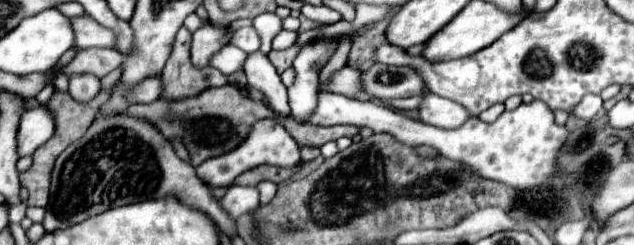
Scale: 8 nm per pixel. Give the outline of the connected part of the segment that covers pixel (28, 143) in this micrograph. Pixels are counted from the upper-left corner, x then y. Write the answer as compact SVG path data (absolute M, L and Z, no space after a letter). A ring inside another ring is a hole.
M37 106L21 114L17 128L17 154L19 158L31 156L43 142L53 136L53 116L45 106Z

